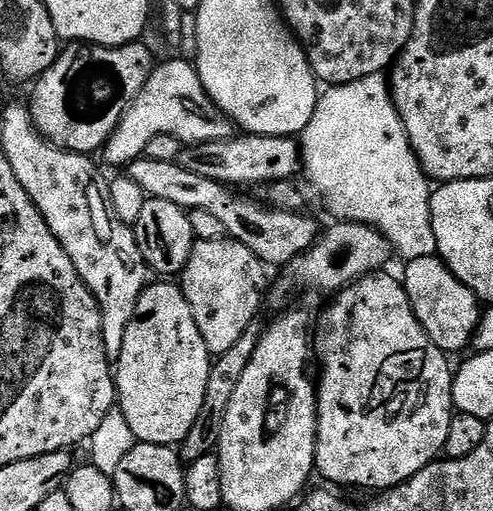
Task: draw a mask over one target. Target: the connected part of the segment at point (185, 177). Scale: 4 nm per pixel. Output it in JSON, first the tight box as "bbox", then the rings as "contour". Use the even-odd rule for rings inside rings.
{"bbox":[128,157,320,268],"contour":[[[141,157],[130,163],[128,175],[143,189],[147,198],[172,200],[184,211],[203,210],[216,216],[220,224],[224,224],[227,235],[235,242],[244,244],[267,267],[281,268],[296,256],[309,250],[318,241],[320,226],[317,226],[306,212],[279,210],[269,204],[261,206],[250,198],[241,198],[241,193],[231,187],[222,185],[216,180],[208,180],[208,176],[196,176],[196,172],[188,172],[177,162],[152,160]]]}

